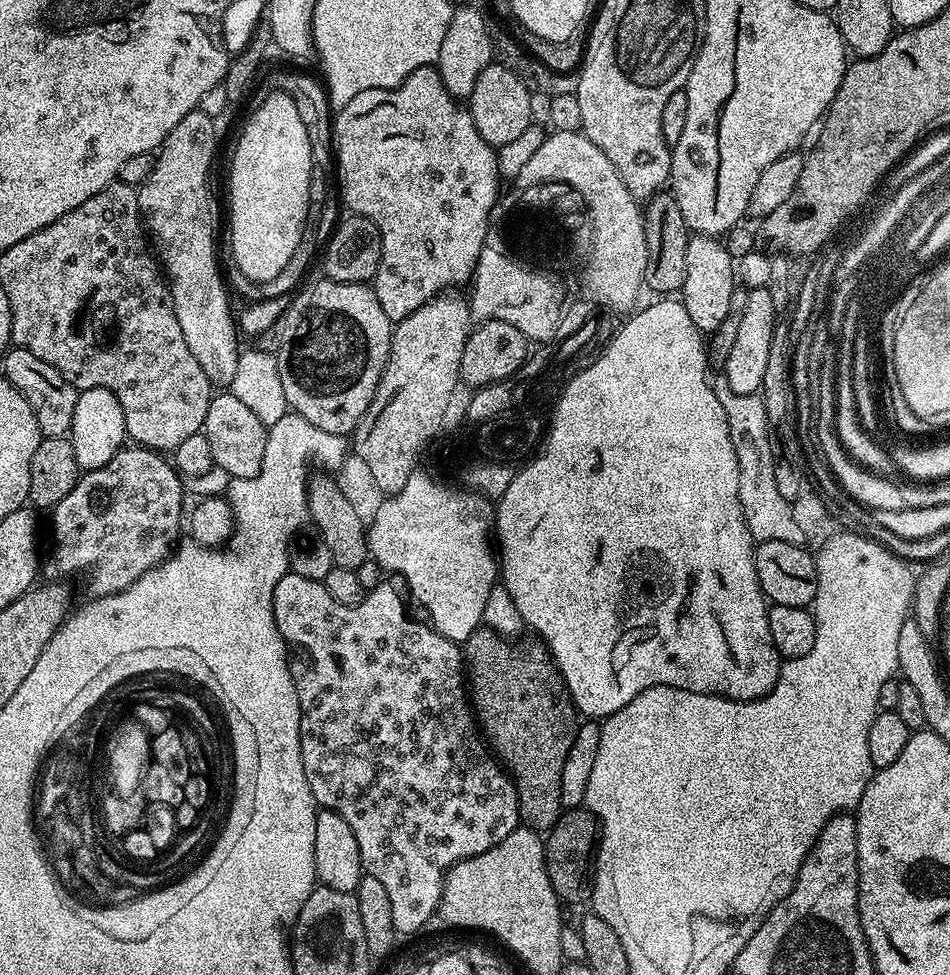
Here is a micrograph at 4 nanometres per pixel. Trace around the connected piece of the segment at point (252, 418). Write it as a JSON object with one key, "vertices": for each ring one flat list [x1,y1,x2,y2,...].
{"vertices":[[224,390,213,395,210,410,206,410,203,434,210,442,210,454,214,454,214,465,221,468,232,480,253,480,262,470,262,454,266,454,268,428,258,418,258,414,234,398,231,391]]}

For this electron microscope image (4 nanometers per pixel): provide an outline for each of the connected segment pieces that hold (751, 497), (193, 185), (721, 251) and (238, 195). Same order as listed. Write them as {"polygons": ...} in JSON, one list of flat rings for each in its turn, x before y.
{"polygons":[[[723,372,711,379,712,394,718,398,727,418,731,448,738,461,739,502,742,503,743,518,755,543,762,541,782,541,803,545,804,536,794,521,791,501,782,497,774,477,773,459,770,457,766,408,764,400,757,393,735,394]],[[204,110,186,114,160,145,158,155,152,161,152,172,139,185,136,197,145,229,150,233,155,255,172,294,174,314,178,314,178,326,182,326,182,338,186,338,190,354,198,358,198,364,206,370,213,386,228,386,238,370,241,349,236,348,238,325,234,308,228,305,230,292,222,275,216,244,220,208,208,185,215,156,215,122]],[[693,235,686,246,686,272,682,285,682,303,686,314,701,334,711,334,722,326,722,318,730,314,730,294,738,286,738,272,734,267,734,256,720,245,714,236]],[[269,91,268,97,252,112,244,124,236,149,232,152,232,169,228,172,228,208,232,211,232,239,230,245,239,270,255,283,270,282,286,267,294,255,312,195,312,172,314,165,311,138,306,123,298,112,292,97,284,92]]]}

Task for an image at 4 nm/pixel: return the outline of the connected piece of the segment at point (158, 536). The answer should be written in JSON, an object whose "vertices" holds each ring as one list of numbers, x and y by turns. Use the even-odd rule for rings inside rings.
{"vertices":[[125,446,121,448,118,454,114,454,114,458,110,458,110,462,106,462,106,466,102,466,98,470,84,472,80,479,77,480,74,490,70,490,70,494,66,494,66,498,62,498,62,502,58,502,55,508,51,509,53,570,60,575,57,576,60,578,68,578,64,576,85,576,88,579,89,593,87,595,92,598,118,594,122,590,126,590,131,584,138,582,138,578,142,578,142,574,146,574,152,568,157,568,161,562,172,555,178,541,181,539,180,515,184,512,184,500,186,501,185,481,161,453,151,448,139,446]]}

